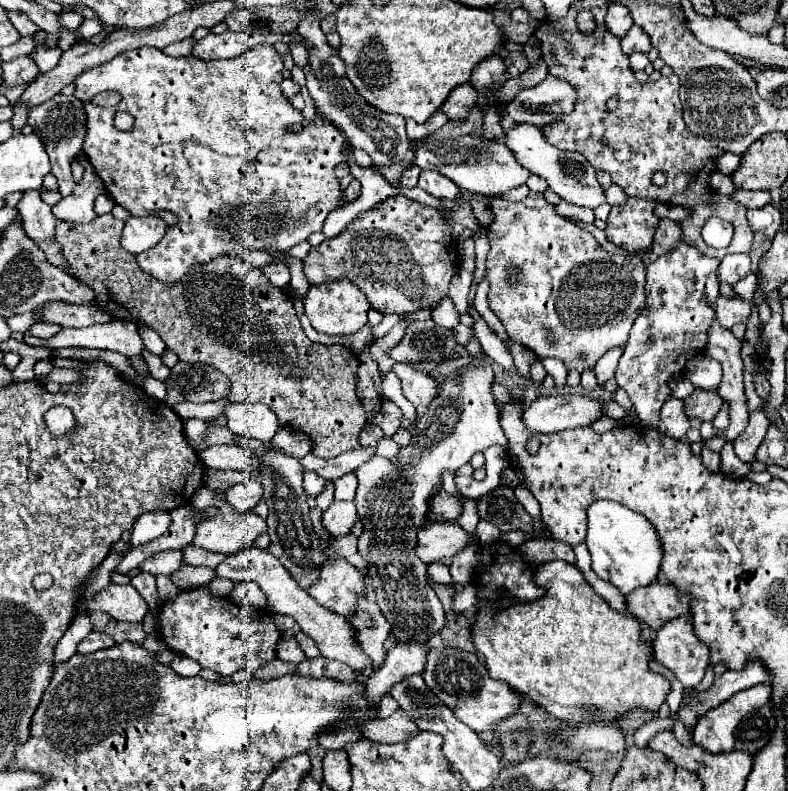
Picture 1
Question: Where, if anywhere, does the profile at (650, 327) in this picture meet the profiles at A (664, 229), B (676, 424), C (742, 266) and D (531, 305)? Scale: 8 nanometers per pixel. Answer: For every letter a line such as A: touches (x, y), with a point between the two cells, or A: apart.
A: touches (670, 251)
B: touches (660, 411)
C: touches (717, 271)
D: touches (641, 308)

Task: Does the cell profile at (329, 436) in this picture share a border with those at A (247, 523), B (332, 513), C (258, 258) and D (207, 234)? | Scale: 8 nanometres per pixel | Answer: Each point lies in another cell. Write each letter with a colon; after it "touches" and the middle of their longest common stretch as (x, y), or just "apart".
A: apart
B: apart
C: touches (251, 263)
D: touches (186, 275)

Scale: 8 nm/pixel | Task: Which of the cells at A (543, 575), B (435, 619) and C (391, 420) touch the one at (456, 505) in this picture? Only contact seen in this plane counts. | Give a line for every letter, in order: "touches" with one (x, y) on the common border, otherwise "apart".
A: apart
B: touches (428, 503)
C: apart

